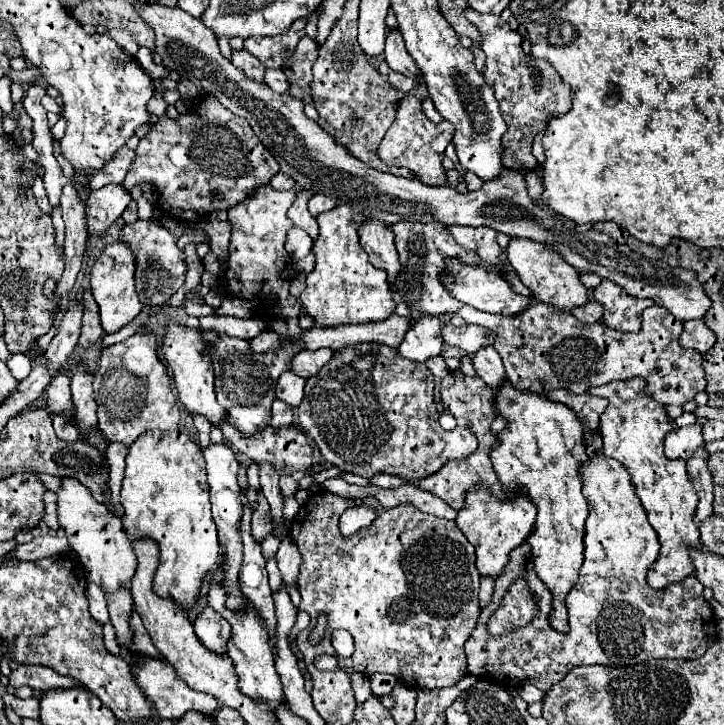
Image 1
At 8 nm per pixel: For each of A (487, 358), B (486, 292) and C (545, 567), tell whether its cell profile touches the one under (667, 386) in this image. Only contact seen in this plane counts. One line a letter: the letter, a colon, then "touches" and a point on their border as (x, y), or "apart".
A: touches (501, 360)
B: touches (496, 313)
C: touches (525, 390)

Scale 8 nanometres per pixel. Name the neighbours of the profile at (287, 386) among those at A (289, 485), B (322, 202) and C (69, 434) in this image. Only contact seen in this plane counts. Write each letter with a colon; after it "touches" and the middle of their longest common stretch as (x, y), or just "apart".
A: apart
B: apart
C: apart

